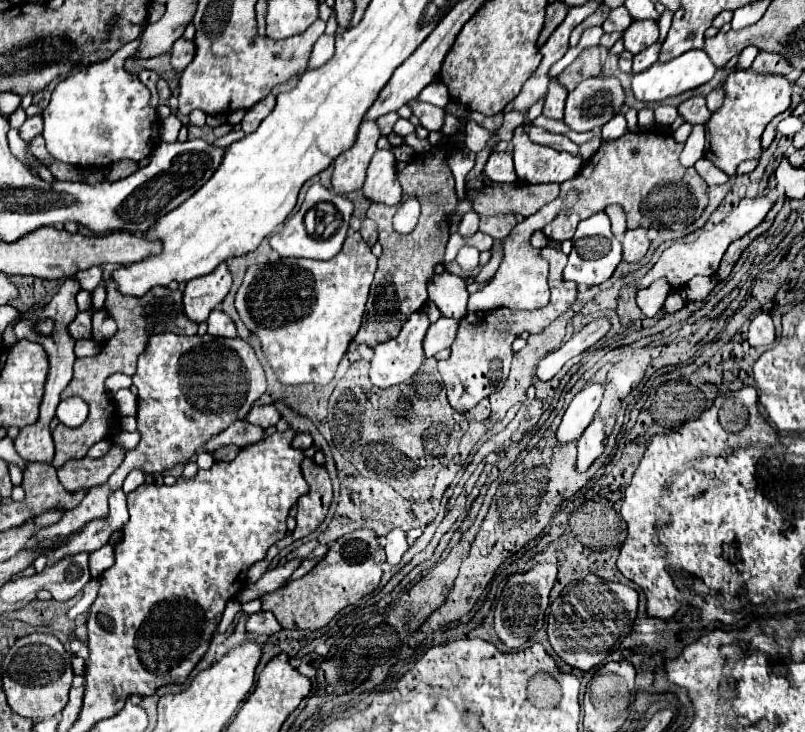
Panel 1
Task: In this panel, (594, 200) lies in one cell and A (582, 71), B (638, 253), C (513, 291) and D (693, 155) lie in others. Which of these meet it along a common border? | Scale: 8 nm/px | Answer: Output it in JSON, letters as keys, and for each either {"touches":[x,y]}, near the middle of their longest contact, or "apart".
{"A":"apart","B":{"touches":[638,227]},"C":{"touches":[564,205]},"D":{"touches":[680,161]}}

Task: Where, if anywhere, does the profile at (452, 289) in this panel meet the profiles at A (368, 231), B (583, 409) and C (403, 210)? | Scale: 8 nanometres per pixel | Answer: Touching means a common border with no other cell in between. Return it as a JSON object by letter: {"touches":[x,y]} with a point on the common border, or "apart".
{"A":"apart","B":"apart","C":"apart"}

